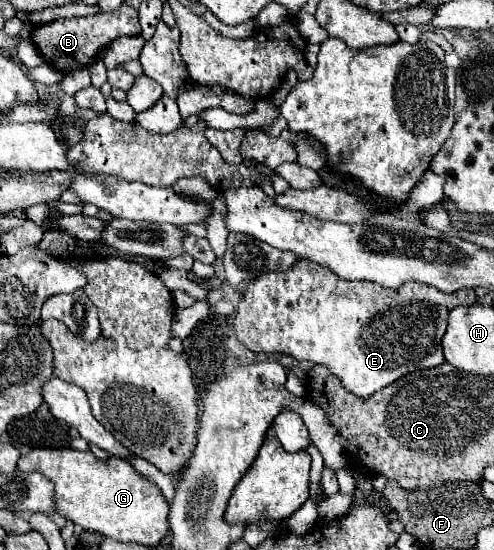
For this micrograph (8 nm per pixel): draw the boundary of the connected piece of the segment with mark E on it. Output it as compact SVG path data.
M301 260L287 272L263 274L247 288L243 302L235 312L235 332L237 338L253 352L283 352L295 360L325 364L347 390L361 398L369 398L413 370L443 364L445 358L441 338L447 328L449 312L455 306L473 306L475 302L477 298L473 288L445 294L433 286L405 282L405 286L389 290L373 282L341 280L337 274L333 274L333 270L325 270L325 266L317 266L309 260Z

